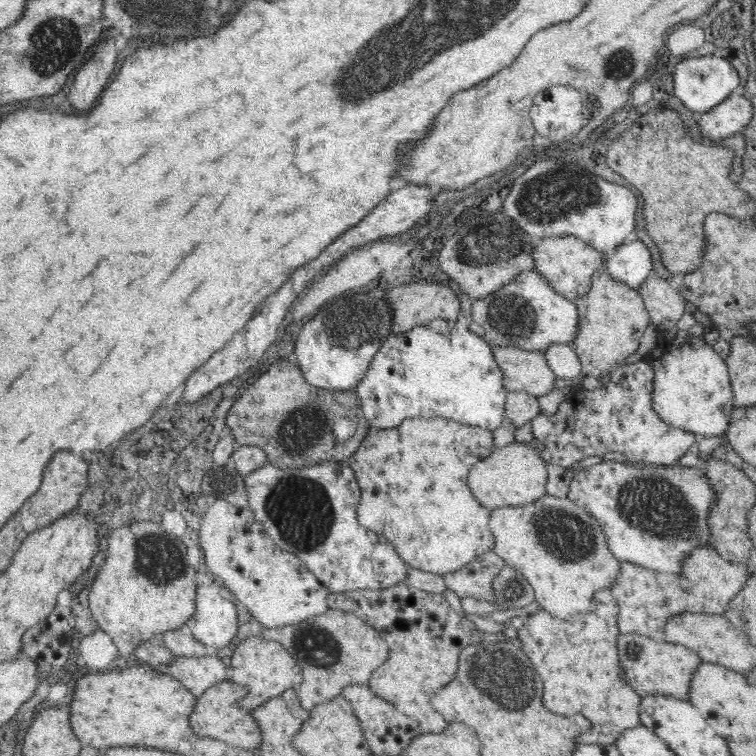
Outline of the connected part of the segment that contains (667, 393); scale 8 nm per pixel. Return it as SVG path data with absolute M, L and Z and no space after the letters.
M677 327L660 331L657 345L647 355L655 378L652 407L666 423L697 437L722 436L734 408L729 369L725 360L702 337L692 336Z

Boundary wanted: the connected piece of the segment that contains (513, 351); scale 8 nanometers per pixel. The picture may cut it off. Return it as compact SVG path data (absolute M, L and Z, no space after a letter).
M502 346L491 348L503 373L503 384L509 395L523 392L541 397L555 390L556 376L540 351Z

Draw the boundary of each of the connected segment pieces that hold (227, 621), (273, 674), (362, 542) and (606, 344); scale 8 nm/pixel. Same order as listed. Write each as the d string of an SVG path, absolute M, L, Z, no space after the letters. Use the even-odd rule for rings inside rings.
M205 570L196 572L196 609L192 618L186 622L186 628L211 652L228 646L238 634L236 606L231 602L224 587L220 587L218 581L214 582Z
M249 637L236 646L231 657L229 678L248 688L248 694L243 699L237 700L246 711L255 710L264 702L268 702L274 697L280 697L285 690L302 682L302 668L279 642L266 642L262 638Z
M267 462L258 470L243 477L249 508L262 529L283 551L302 559L330 593L345 593L364 589L386 589L407 577L408 565L400 558L392 543L382 534L362 526L356 516L360 504L360 487L354 470L346 464L326 462L310 467L280 469Z
M597 271L590 280L590 292L575 301L578 309L579 324L578 333L573 343L573 348L580 359L581 372L584 376L590 375L600 381L604 381L611 372L619 366L628 356L632 356L638 350L640 338L649 326L649 313L645 310L642 295L637 289L630 288L616 279L608 272Z

